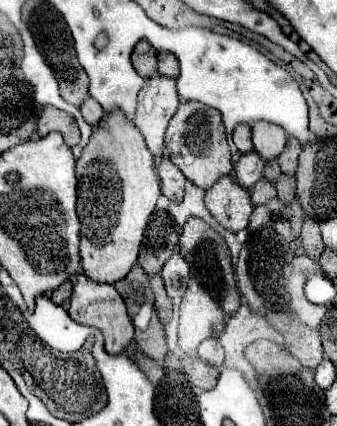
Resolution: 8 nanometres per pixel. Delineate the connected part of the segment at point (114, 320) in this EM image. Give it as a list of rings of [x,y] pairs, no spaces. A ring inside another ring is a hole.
[[[79,272],[75,276],[75,284],[73,284],[73,294],[69,298],[69,316],[79,322],[79,324],[87,324],[87,326],[95,326],[103,332],[105,338],[105,350],[109,354],[119,354],[125,350],[125,346],[133,340],[133,322],[127,314],[125,302],[121,298],[121,294],[115,290],[113,284],[101,284],[95,282],[87,276],[83,276],[83,272]]]

